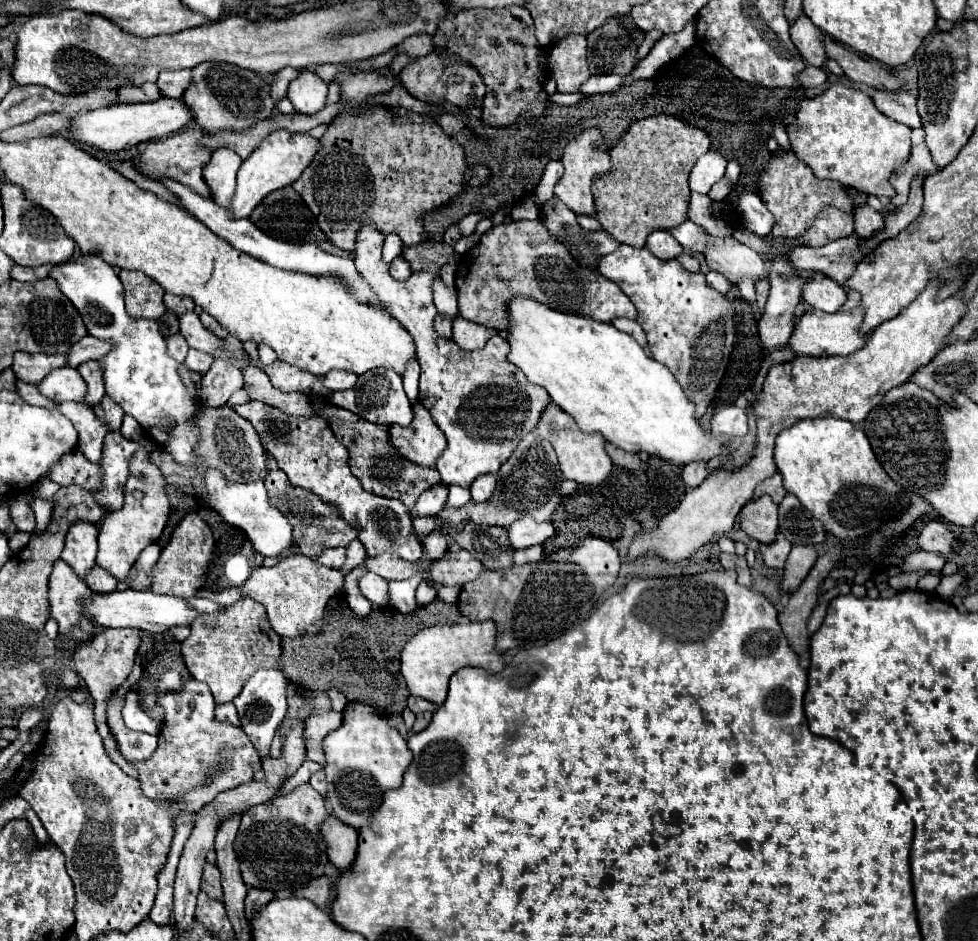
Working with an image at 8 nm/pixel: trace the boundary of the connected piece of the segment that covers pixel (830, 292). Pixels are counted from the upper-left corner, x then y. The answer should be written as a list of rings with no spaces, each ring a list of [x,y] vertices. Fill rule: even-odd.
[[[822,276],[822,278],[812,278],[804,284],[802,300],[816,310],[838,312],[838,308],[846,302],[846,292],[840,284]]]

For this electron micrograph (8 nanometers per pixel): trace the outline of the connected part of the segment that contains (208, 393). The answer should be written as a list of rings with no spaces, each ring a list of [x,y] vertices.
[[[214,360],[202,376],[202,402],[204,406],[222,406],[238,388],[242,388],[242,370],[226,360]]]

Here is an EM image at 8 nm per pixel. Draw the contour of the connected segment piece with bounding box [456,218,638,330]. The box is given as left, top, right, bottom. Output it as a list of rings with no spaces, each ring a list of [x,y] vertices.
[[[540,218],[500,224],[482,234],[478,246],[460,256],[456,290],[460,316],[494,330],[506,330],[506,302],[518,294],[530,296],[560,312],[592,316],[600,322],[612,322],[618,316],[638,316],[630,298],[596,270],[582,268],[568,248],[550,236]]]

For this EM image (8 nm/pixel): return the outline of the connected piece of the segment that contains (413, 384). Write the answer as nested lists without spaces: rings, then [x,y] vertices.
[[[418,362],[408,364],[408,370],[406,370],[406,374],[402,376],[402,380],[404,380],[404,390],[406,390],[406,394],[408,394],[408,398],[410,398],[412,404],[418,402],[418,376],[420,376],[420,366],[418,366]]]

